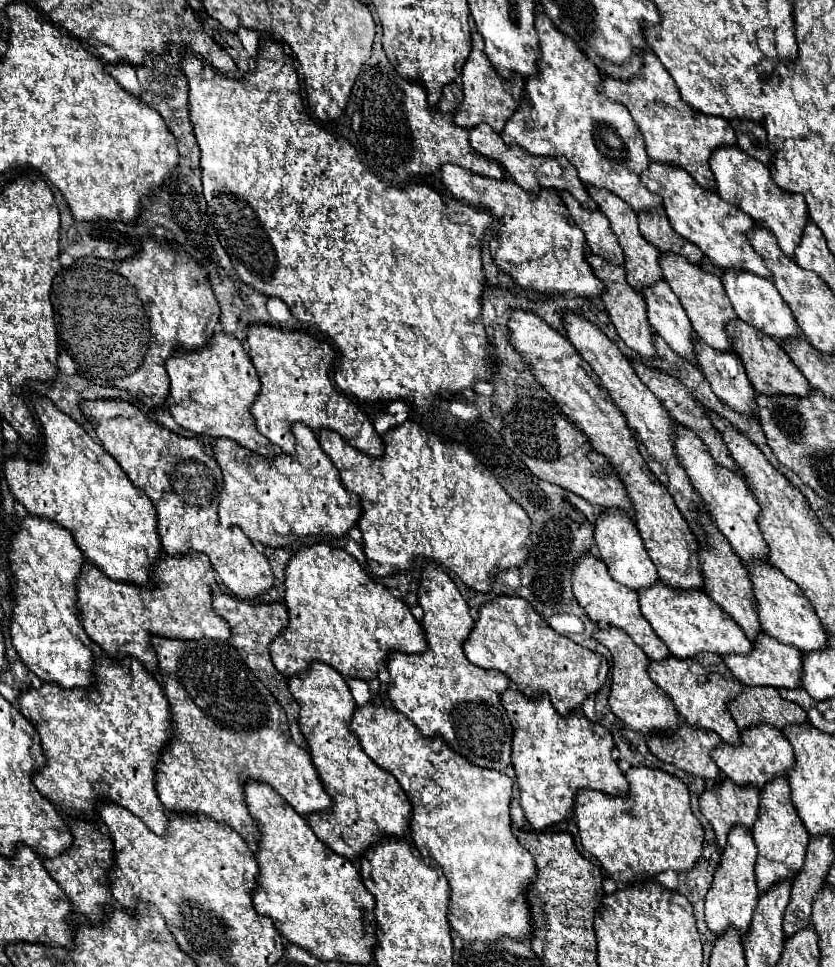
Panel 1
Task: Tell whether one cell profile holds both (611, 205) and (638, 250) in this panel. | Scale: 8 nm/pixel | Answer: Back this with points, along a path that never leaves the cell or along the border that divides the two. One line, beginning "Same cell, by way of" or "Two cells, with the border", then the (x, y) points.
Same cell, by way of (625, 225)

